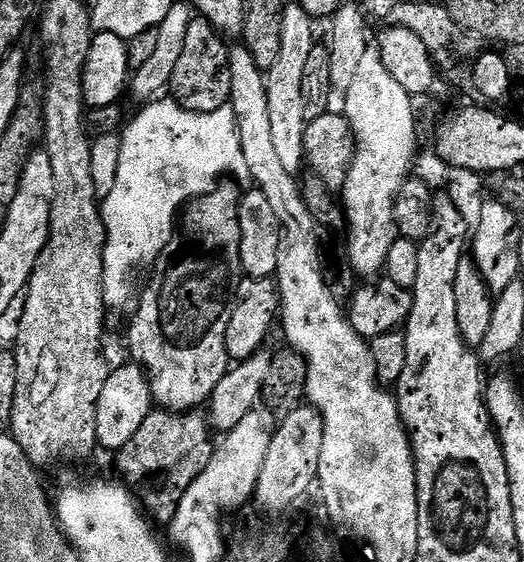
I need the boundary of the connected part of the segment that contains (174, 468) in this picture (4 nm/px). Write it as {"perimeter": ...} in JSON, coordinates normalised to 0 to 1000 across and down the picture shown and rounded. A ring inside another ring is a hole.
{"perimeter":[[[313,730],[288,735],[275,744],[267,765],[252,772],[252,781],[221,804],[231,852],[242,863],[271,861],[269,902],[309,936],[323,934],[344,900],[345,883],[382,849],[408,808],[395,742],[378,738],[385,737],[323,737]]]}

